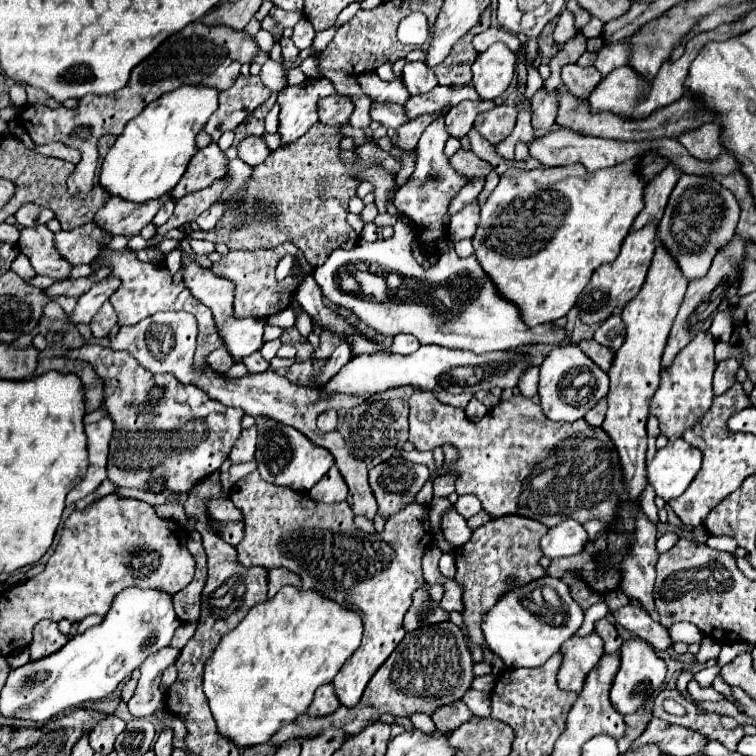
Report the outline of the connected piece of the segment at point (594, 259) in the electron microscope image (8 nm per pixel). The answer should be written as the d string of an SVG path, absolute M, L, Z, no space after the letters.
M634 156L624 164L616 164L616 168L602 168L596 172L588 172L586 168L580 168L580 164L556 168L542 166L530 172L510 168L500 176L498 186L482 206L480 226L472 244L484 272L488 272L498 292L522 310L522 318L528 326L556 322L566 316L590 282L592 272L618 256L632 220L644 208L646 182L640 176L640 162L642 156Z

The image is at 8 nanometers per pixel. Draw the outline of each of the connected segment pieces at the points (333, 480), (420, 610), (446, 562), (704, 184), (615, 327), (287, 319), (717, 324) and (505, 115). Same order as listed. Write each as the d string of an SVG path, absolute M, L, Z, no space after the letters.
M334 466L328 470L328 476L324 476L324 480L320 480L320 484L316 484L308 494L316 502L340 502L346 500L348 490L344 478L340 476L340 470Z
M424 588L414 592L412 606L404 616L404 628L416 630L416 628L422 628L422 626L438 624L440 620L448 620L448 612L442 610L436 602L432 602Z
M442 554L440 558L440 572L446 576L446 578L454 578L456 574L456 562L454 562L454 556L452 554Z
M682 174L674 186L666 212L658 224L658 242L668 248L676 260L682 276L692 282L704 276L720 248L736 234L736 220L740 218L740 204L720 182L706 176Z
M610 316L608 320L604 320L604 324L600 324L600 328L594 334L594 340L604 344L604 346L610 346L610 348L618 350L624 342L624 336L626 336L626 326L624 326L622 318L620 316Z
M288 308L288 310L282 310L282 312L278 312L273 316L270 316L267 319L267 323L269 325L280 326L284 329L290 328L295 324L295 314L292 308Z
M732 308L720 312L720 316L716 316L716 320L712 322L712 328L710 328L710 334L716 338L716 340L724 340L728 342L730 336L732 336Z
M506 104L494 106L492 110L478 114L474 126L490 144L498 144L514 128L514 106L506 106Z

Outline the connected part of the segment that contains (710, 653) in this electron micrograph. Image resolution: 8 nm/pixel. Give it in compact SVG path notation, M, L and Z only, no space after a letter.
M704 636L704 638L702 638L702 648L700 648L700 652L696 654L696 660L698 660L698 662L706 662L706 660L710 660L710 658L718 658L720 648L722 648L720 642L716 642L716 640L710 638L710 636Z

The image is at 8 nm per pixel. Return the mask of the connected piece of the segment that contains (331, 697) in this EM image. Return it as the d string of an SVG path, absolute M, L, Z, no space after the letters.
M330 682L316 690L316 696L308 708L308 714L310 716L326 716L326 714L332 714L338 706L340 706L340 700L334 692L334 684Z

